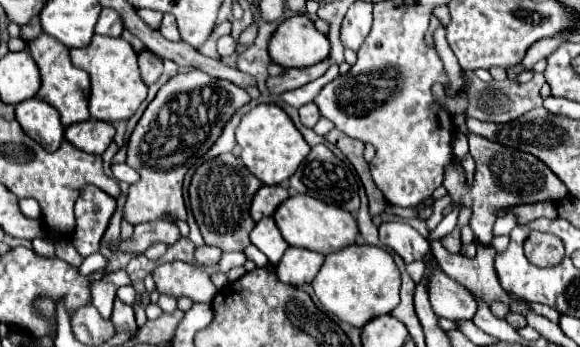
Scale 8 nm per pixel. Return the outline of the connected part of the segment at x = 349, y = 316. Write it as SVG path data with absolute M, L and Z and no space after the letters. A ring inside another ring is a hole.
M348 245L332 255L326 255L312 287L324 311L334 313L340 321L358 329L372 317L388 315L400 303L400 271L388 251L372 245Z

